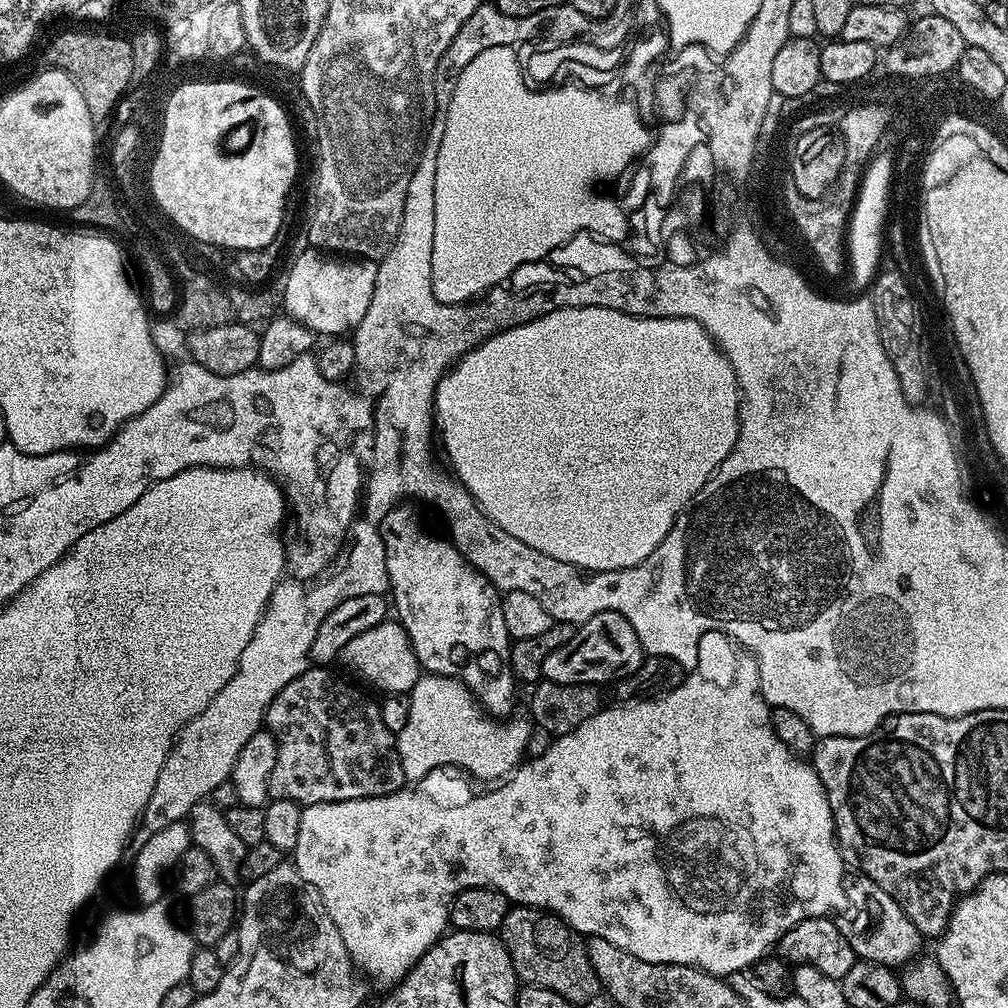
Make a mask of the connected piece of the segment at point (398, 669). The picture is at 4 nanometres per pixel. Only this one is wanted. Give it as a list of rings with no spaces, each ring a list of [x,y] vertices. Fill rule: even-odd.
[[[395,619],[383,620],[378,626],[370,626],[370,630],[362,630],[350,642],[346,642],[342,653],[345,660],[362,679],[376,688],[381,688],[384,694],[411,693],[422,675],[418,658],[414,654],[411,642],[408,641],[406,630]]]

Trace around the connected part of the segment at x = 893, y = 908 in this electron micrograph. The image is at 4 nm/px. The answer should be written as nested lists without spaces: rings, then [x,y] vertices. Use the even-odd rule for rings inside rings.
[[[866,874],[857,875],[857,880],[847,885],[848,894],[847,915],[852,915],[852,921],[846,924],[846,935],[850,946],[856,951],[857,957],[869,960],[875,964],[885,964],[893,970],[907,965],[921,955],[920,943],[922,937],[920,931],[906,918],[902,906],[886,894]]]

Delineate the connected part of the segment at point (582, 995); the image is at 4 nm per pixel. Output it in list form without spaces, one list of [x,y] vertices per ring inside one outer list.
[[[512,906],[498,935],[510,954],[517,981],[534,988],[554,990],[554,994],[560,994],[574,1006],[588,1004],[596,995],[601,995],[600,979],[590,966],[585,937],[572,931],[560,917],[539,908]]]

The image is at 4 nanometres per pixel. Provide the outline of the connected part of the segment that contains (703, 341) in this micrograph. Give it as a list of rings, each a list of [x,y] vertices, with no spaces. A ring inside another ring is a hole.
[[[563,308],[562,310],[554,310],[534,322],[526,322],[522,326],[507,328],[504,332],[489,336],[477,348],[471,348],[469,352],[463,353],[460,359],[441,378],[438,393],[438,415],[441,431],[440,442],[443,455],[446,457],[447,467],[450,469],[451,475],[459,480],[461,486],[468,492],[477,509],[483,512],[489,520],[498,526],[502,526],[502,530],[506,530],[506,534],[518,538],[518,542],[536,548],[542,554],[546,554],[558,562],[573,564],[575,568],[589,574],[594,572],[621,572],[623,568],[638,566],[644,560],[648,560],[650,554],[654,554],[654,550],[658,550],[658,546],[664,541],[666,534],[670,534],[670,530],[675,526],[676,519],[679,518],[681,512],[691,505],[688,503],[695,496],[697,499],[701,495],[704,485],[707,484],[716,467],[734,450],[736,439],[740,433],[740,387],[727,355],[716,347],[706,329],[698,322],[674,318],[673,316],[631,316],[625,312],[610,310],[609,308]],[[663,328],[668,328],[668,336],[664,336]]]

